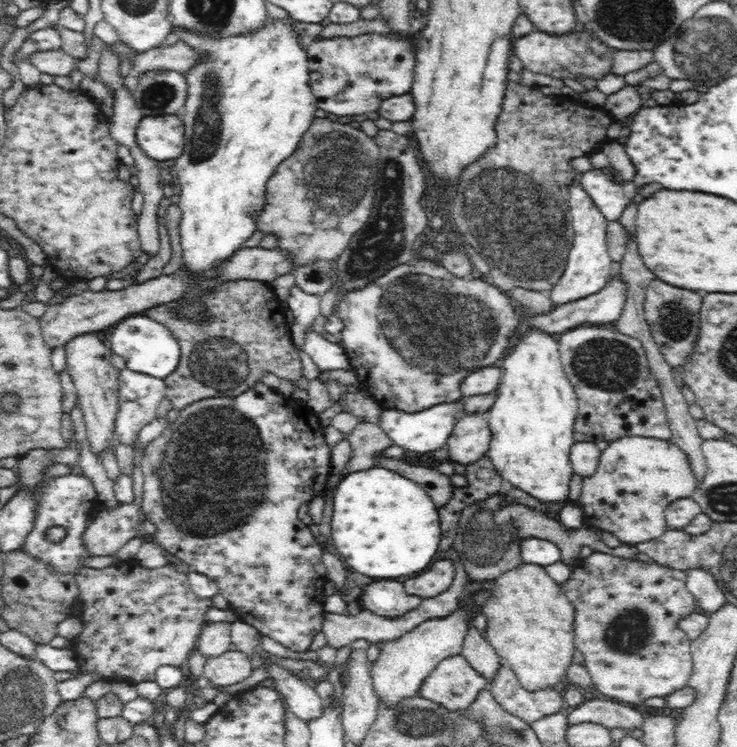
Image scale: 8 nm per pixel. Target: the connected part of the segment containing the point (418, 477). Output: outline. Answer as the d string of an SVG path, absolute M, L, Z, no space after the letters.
M380 457L378 460L383 469L400 472L404 478L410 478L418 486L422 486L437 507L442 506L448 500L451 492L457 490L450 483L449 476L444 475L436 468L409 465L398 459L388 457Z

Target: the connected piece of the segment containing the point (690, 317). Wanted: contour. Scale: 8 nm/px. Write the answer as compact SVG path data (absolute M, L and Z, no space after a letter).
M652 279L646 287L643 302L645 317L650 324L652 336L665 356L666 362L673 368L684 366L695 352L695 343L699 332L698 312L702 306L702 296L690 290L678 290L662 280Z

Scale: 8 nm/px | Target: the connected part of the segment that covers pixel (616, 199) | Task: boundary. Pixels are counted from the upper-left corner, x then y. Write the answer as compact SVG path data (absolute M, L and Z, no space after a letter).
M594 167L582 173L580 181L607 221L618 221L636 195L633 180L614 181L605 169Z

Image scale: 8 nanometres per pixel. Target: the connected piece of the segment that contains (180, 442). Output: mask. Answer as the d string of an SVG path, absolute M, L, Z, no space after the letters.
M256 384L242 394L202 399L174 413L168 428L160 436L147 442L140 462L144 479L142 512L147 520L156 526L154 538L158 540L159 546L166 553L176 556L191 570L214 581L218 586L218 593L228 601L228 606L236 614L238 621L252 626L260 636L273 638L276 642L298 652L308 650L314 636L323 630L326 613L324 586L328 579L327 569L321 558L324 546L312 535L308 525L298 517L298 508L315 496L322 495L332 475L331 446L324 439L322 430L323 426L318 424L314 411L306 402L290 402L288 398L274 394L266 384Z

